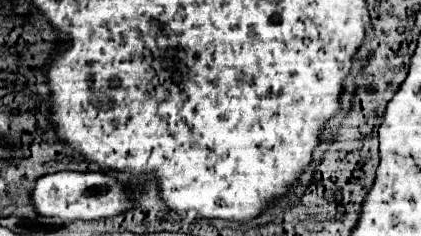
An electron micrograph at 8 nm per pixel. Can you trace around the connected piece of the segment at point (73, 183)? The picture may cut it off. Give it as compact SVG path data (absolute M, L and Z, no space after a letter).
M55 172L37 180L31 202L41 216L53 216L61 220L99 220L125 212L131 204L121 182L101 172Z

